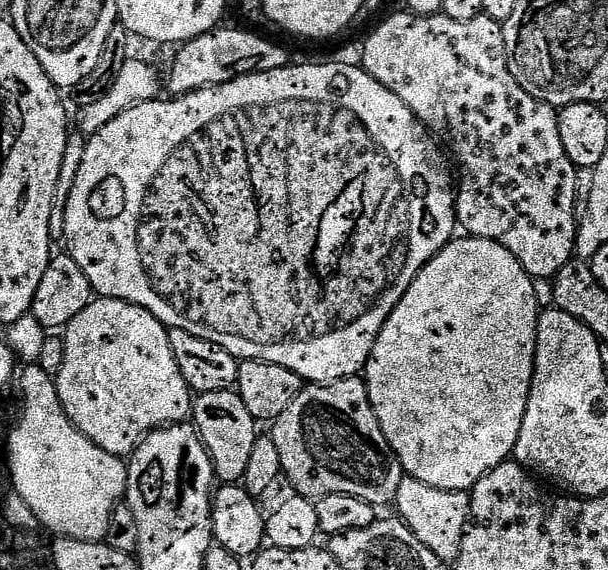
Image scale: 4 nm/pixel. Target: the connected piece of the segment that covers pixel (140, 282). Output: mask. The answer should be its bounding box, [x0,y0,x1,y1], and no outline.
[61,63,456,384]

